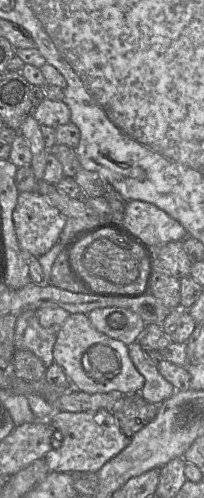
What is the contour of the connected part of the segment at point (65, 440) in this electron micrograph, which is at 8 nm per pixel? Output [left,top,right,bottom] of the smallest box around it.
[44,408,130,472]

